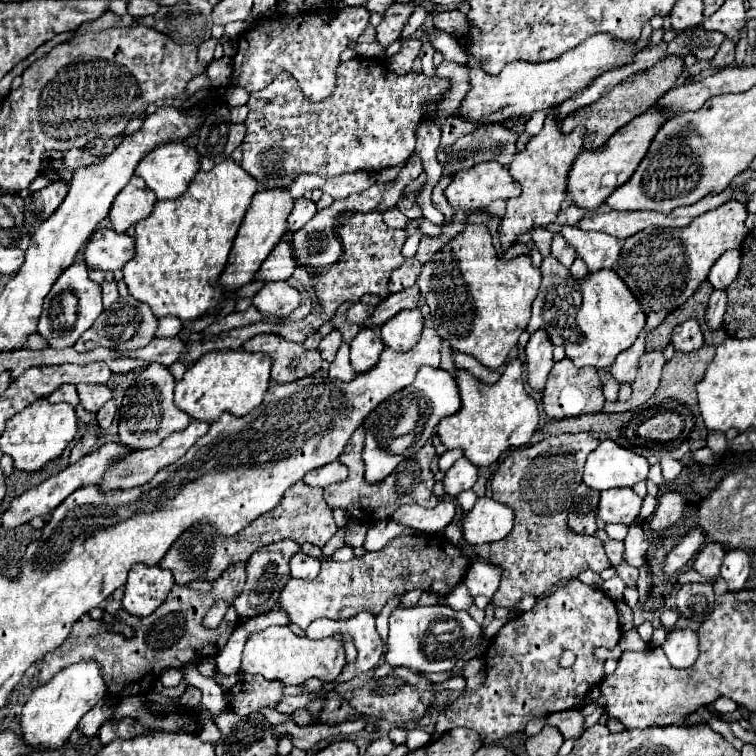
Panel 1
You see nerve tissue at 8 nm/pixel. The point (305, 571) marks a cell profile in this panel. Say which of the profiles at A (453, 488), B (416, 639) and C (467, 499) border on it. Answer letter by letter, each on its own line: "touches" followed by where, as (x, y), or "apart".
A: apart
B: apart
C: apart

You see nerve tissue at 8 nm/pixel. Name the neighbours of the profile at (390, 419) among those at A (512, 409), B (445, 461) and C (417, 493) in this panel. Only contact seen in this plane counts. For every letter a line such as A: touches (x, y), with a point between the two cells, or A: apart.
A: touches (457, 409)
B: apart
C: touches (393, 469)

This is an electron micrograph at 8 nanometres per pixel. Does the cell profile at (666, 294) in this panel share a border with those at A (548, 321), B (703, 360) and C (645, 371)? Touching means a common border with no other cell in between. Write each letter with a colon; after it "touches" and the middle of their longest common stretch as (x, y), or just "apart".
A: touches (641, 310)
B: apart
C: touches (637, 366)

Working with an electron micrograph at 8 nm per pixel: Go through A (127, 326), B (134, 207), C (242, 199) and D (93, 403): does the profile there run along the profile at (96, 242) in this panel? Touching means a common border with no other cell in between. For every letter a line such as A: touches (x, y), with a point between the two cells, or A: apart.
A: apart
B: touches (117, 231)
C: touches (133, 253)
D: apart

